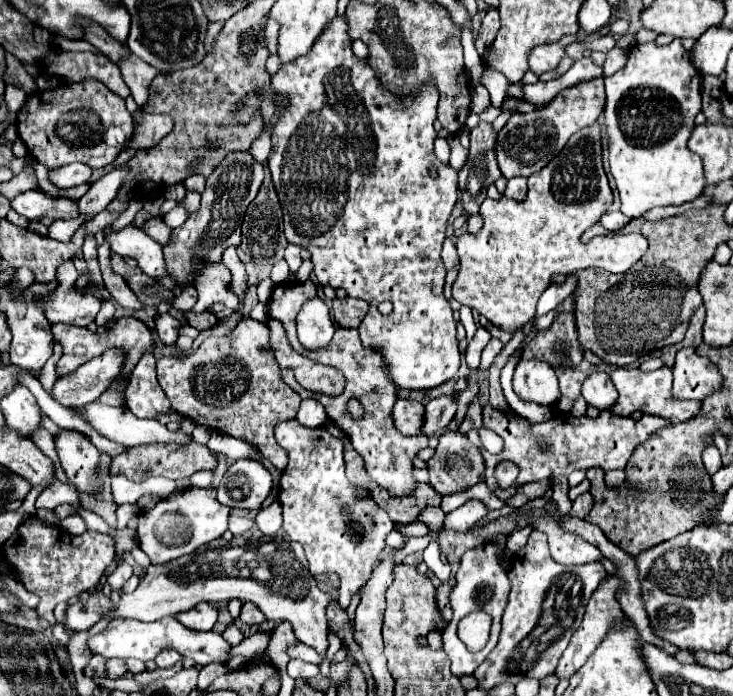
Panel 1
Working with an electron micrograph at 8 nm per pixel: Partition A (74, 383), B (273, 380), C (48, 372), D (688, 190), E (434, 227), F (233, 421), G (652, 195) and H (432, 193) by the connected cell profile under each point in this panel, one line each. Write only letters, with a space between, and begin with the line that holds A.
A
B F
C
D G
E H

